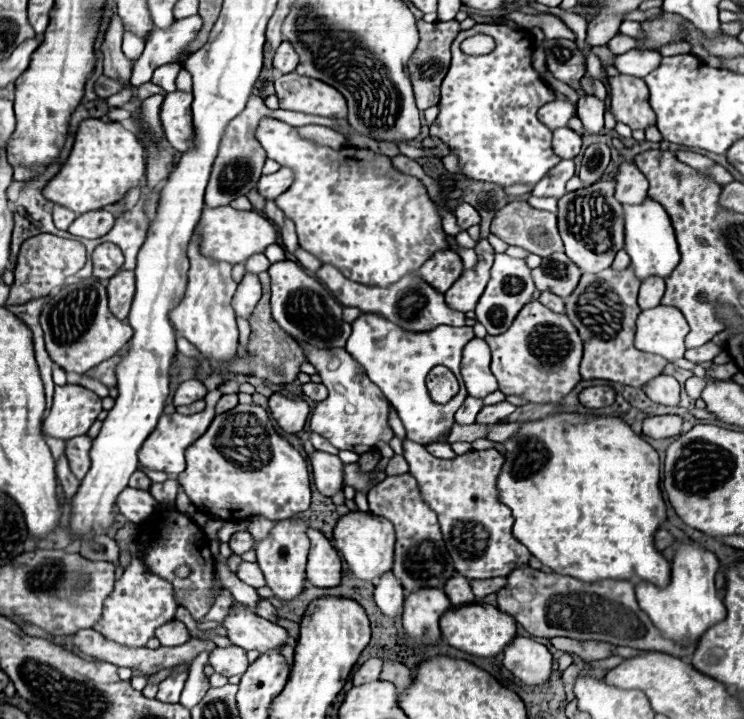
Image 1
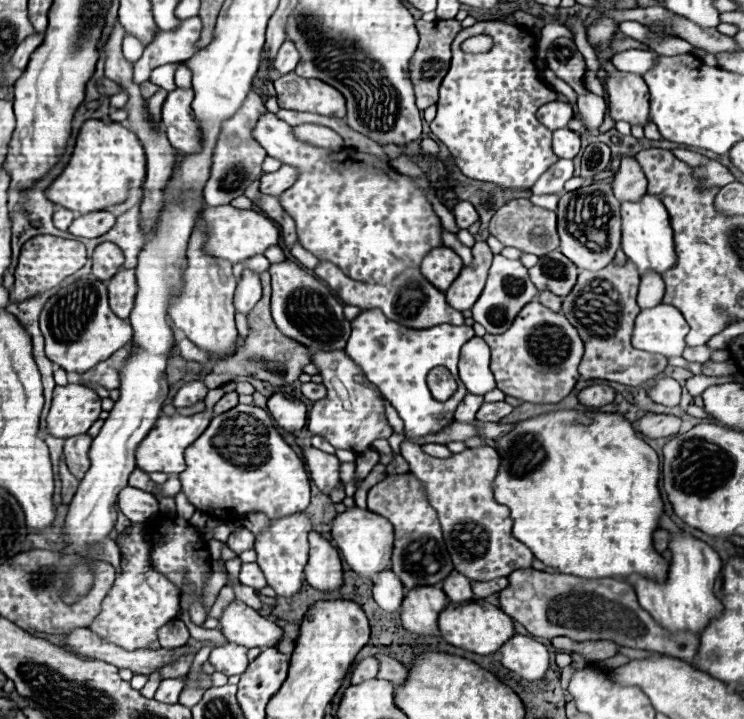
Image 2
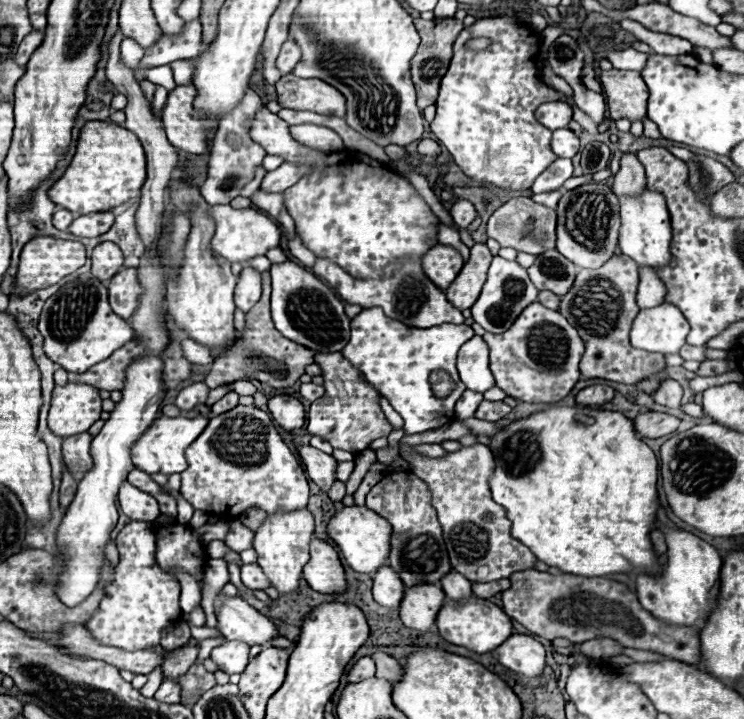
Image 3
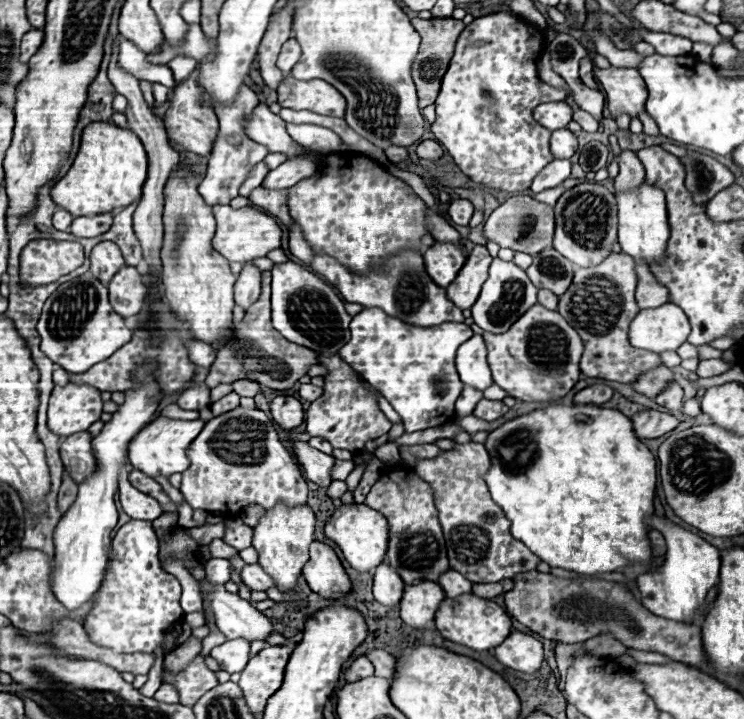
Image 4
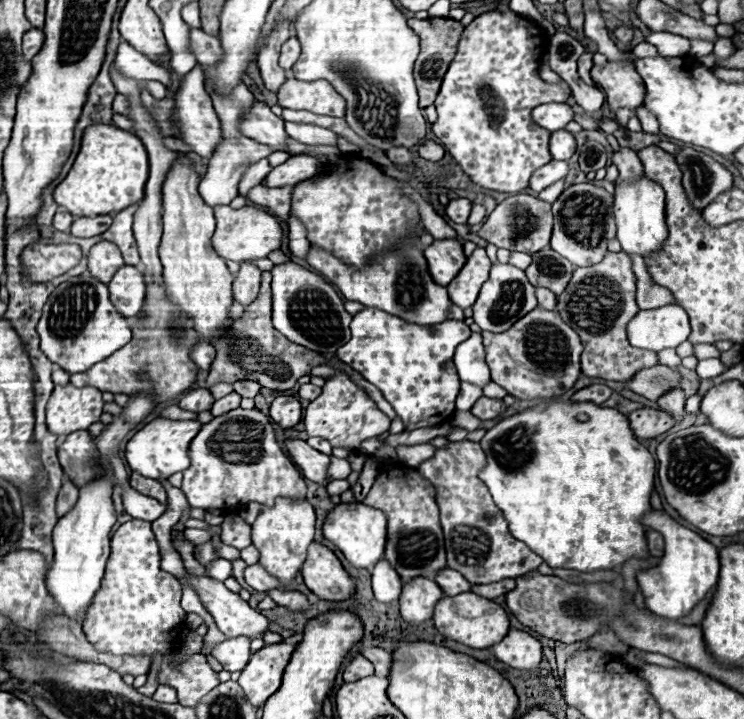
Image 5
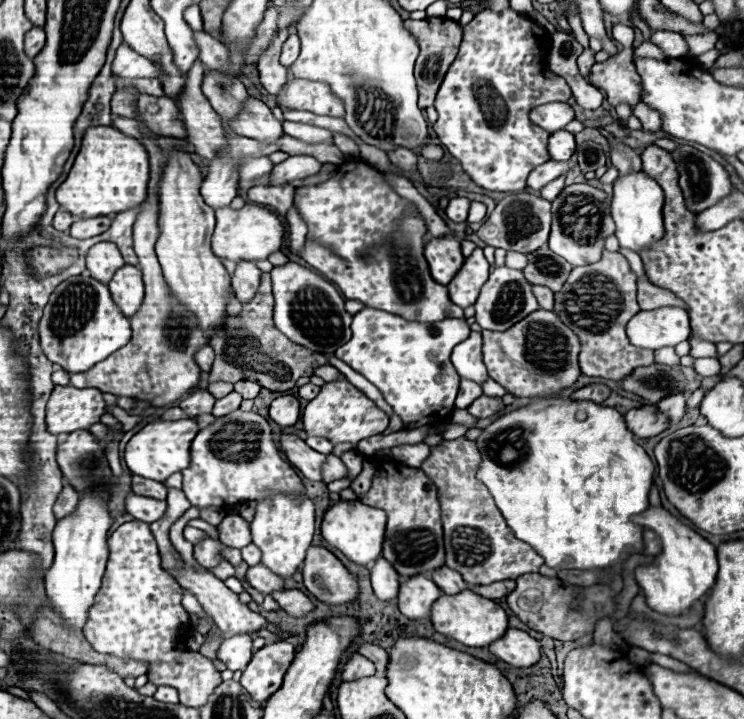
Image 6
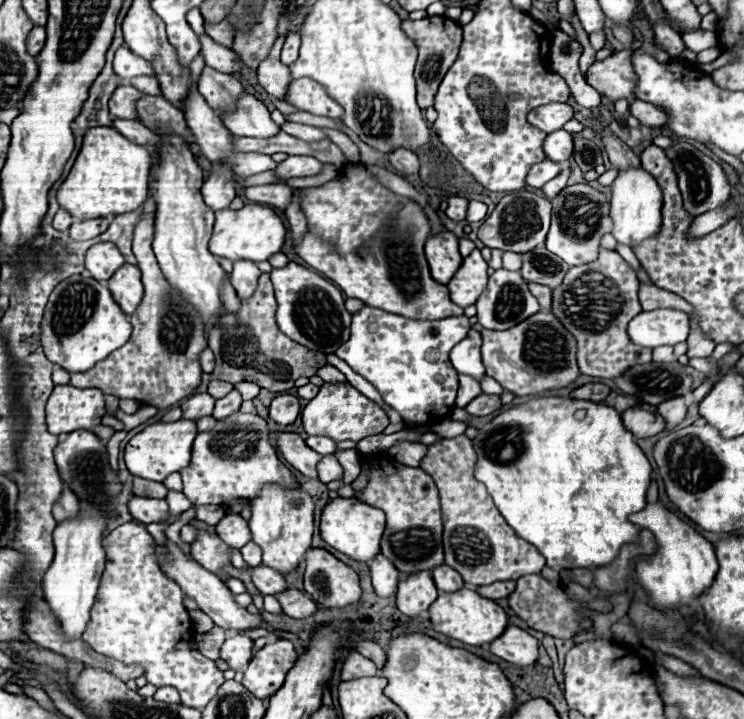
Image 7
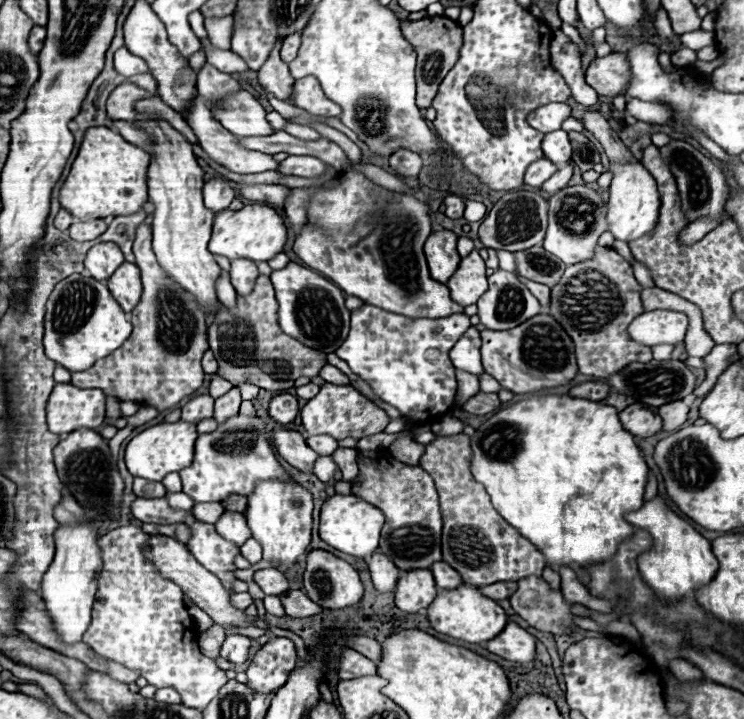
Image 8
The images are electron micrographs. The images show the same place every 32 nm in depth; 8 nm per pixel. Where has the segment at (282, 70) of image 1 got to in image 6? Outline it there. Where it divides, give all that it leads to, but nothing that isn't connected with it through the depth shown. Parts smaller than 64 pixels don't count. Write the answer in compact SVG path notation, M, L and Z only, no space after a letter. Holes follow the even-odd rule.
M290 34L282 46L282 56L280 56L282 66L288 68L298 58L298 54L300 54L300 38L298 38L298 34Z

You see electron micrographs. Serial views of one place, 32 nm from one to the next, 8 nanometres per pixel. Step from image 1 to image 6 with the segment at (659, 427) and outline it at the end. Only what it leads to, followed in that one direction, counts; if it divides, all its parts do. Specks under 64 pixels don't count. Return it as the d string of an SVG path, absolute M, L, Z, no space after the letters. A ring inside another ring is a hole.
M654 406L650 410L646 408L634 408L624 414L626 426L632 430L634 436L638 438L652 438L668 428L668 418L660 414Z

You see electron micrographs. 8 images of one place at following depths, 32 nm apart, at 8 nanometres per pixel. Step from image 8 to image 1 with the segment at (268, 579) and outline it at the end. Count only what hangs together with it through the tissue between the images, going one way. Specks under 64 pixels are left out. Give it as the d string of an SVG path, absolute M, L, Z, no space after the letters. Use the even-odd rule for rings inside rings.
M242 562L240 568L238 568L238 578L240 578L244 584L252 586L252 588L262 588L262 586L266 586L264 576L262 576L262 570L258 568L256 562Z

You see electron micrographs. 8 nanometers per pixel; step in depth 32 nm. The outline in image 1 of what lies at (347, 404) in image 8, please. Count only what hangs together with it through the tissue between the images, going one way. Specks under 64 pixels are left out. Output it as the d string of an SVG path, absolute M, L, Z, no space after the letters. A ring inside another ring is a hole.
M300 342L300 346L306 350L308 362L316 366L318 374L322 376L322 384L328 388L328 398L316 402L310 414L310 430L330 440L330 444L338 450L352 450L356 454L372 450L378 440L390 442L390 438L394 436L388 424L390 402L384 398L380 388L376 388L376 384L368 380L364 368L360 368L358 362L344 348L328 352L318 350L306 342Z

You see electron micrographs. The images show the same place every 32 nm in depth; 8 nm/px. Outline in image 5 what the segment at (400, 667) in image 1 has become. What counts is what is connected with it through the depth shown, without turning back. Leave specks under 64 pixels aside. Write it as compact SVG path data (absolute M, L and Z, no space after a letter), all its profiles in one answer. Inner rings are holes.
M370 646L370 648L362 648L362 654L374 662L376 666L376 676L388 676L390 672L390 664L392 664L392 656L382 650L382 648L376 648L376 646Z

